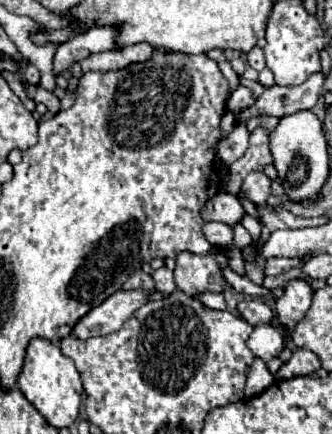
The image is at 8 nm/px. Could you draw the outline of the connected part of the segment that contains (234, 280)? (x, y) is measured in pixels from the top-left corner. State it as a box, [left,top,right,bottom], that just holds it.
[225,267,275,299]

